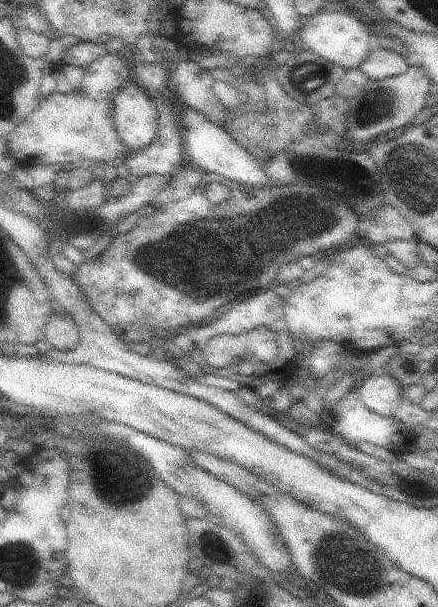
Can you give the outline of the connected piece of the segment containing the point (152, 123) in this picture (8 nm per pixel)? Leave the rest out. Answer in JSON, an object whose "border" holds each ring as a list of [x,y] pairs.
{"border":[[[134,78],[118,91],[112,119],[130,154],[146,149],[159,133],[156,105]]]}

